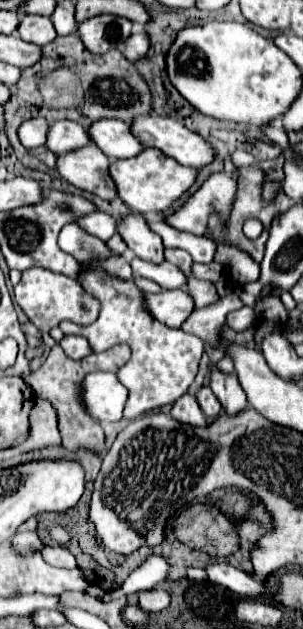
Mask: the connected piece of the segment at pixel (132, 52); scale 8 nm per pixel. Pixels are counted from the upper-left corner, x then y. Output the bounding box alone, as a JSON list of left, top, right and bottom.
[122,33,150,61]

